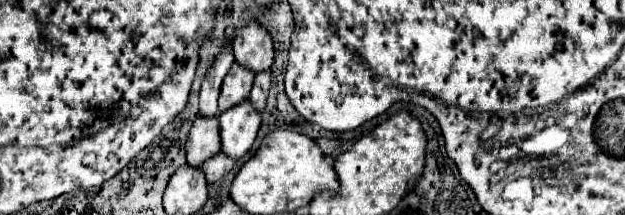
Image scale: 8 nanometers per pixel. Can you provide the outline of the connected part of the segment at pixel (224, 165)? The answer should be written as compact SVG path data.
M219 152L217 156L213 156L211 160L207 160L207 164L203 164L203 174L207 178L207 184L215 184L221 182L221 178L231 172L235 166L233 160L227 160L227 156L223 156L223 152Z

